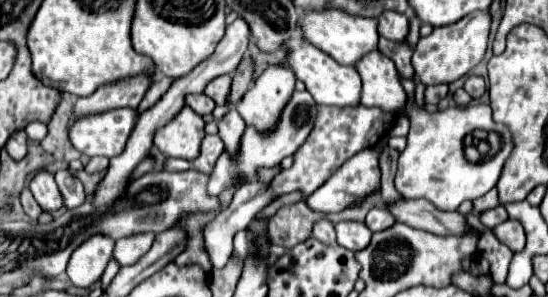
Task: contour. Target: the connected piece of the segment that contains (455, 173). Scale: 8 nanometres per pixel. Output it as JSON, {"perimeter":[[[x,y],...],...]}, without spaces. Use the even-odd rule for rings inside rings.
{"perimeter":[[[469,104],[439,110],[429,114],[427,110],[411,110],[411,130],[407,134],[407,146],[399,156],[399,166],[395,174],[397,192],[409,198],[425,198],[443,212],[453,212],[465,200],[475,200],[487,194],[499,180],[503,162],[511,152],[509,132],[491,118],[491,108],[487,104]],[[473,130],[497,132],[501,136],[501,150],[487,162],[471,164],[463,156],[463,138]]]}

